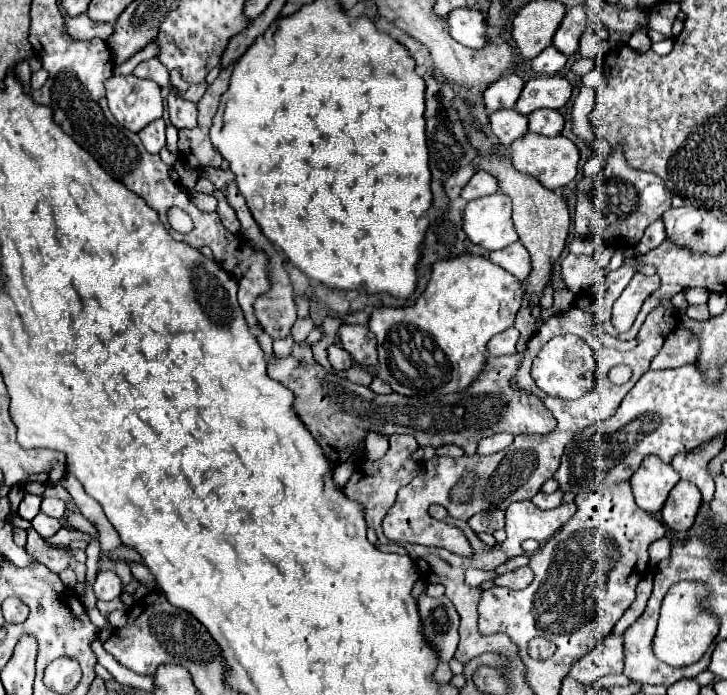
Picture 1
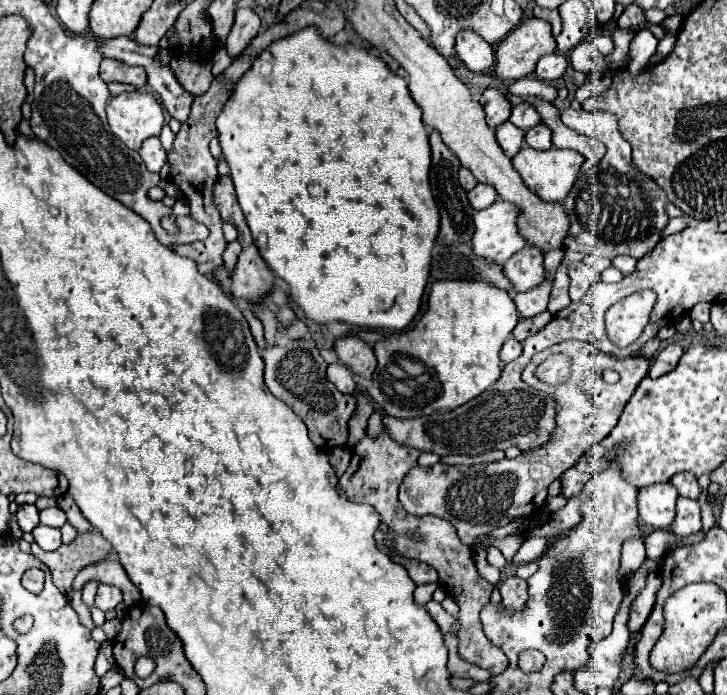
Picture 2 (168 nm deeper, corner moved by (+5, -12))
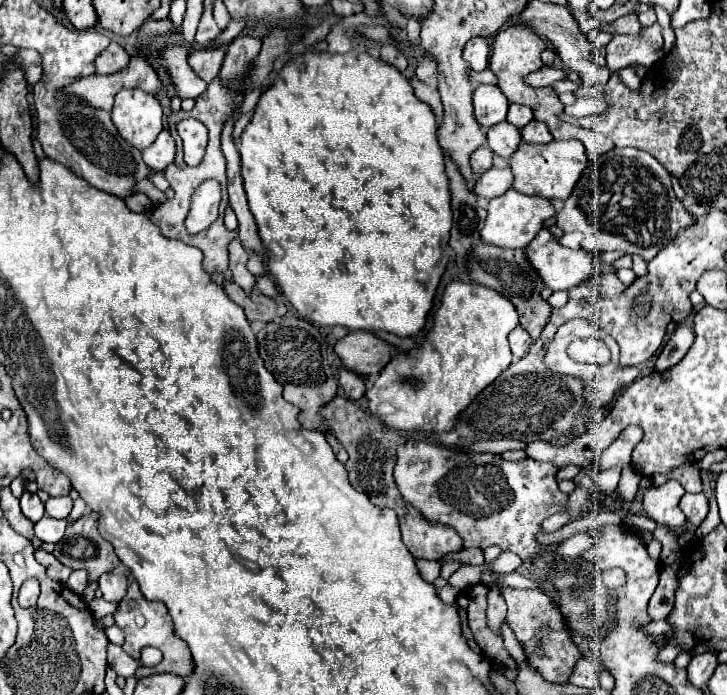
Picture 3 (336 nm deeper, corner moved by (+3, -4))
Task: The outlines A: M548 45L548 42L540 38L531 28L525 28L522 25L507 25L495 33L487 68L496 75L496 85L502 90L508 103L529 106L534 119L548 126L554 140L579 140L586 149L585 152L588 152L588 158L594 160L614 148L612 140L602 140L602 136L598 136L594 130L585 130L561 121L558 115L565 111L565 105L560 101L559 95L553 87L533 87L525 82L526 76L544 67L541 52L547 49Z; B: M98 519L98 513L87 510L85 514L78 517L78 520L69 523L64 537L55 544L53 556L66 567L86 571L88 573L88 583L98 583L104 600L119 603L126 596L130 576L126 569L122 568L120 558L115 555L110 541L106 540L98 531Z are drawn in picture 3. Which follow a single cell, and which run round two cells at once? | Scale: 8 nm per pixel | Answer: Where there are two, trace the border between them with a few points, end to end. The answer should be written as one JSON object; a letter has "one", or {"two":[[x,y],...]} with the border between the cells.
{"A":"one","B":{"two":[[121,568],[107,571],[97,582]]}}

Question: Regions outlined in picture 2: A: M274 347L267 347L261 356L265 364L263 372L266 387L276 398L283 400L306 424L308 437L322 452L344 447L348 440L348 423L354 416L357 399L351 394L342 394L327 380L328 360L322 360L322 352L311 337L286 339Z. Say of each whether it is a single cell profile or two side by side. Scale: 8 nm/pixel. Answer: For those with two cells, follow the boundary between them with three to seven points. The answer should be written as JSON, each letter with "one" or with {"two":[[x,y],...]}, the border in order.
{"A":"one"}

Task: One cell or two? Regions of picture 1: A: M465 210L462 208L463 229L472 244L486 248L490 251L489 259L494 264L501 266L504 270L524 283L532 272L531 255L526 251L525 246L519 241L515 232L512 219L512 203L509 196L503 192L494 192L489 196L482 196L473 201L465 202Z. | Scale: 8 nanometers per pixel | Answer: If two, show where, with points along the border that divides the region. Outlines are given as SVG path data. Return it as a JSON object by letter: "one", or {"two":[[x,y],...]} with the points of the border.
{"A":{"two":[[518,241],[510,243],[501,249],[490,251]]}}

